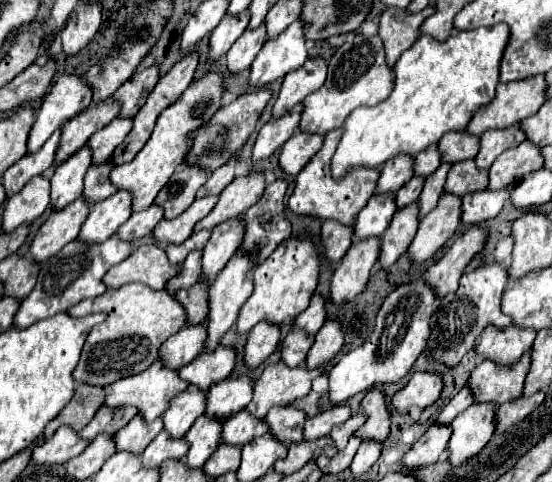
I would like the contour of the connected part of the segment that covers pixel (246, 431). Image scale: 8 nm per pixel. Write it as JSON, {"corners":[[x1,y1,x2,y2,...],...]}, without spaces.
{"corners":[[242,410,222,424,222,444,244,446,254,438,264,436,266,432,268,432,268,426,264,426,262,420,248,414,248,410]]}

